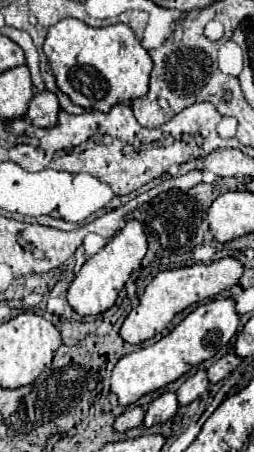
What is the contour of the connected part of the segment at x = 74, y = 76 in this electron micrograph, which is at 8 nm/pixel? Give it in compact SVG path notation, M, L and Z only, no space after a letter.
M61 19L49 29L43 53L53 69L57 87L79 107L109 113L117 103L147 95L153 61L129 25L117 23L95 29L79 19Z

